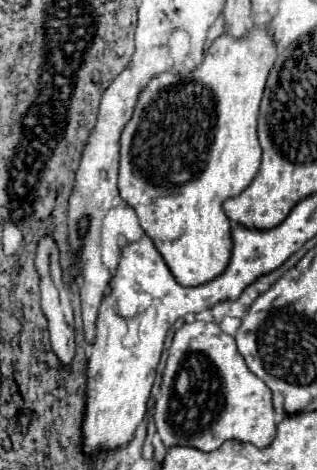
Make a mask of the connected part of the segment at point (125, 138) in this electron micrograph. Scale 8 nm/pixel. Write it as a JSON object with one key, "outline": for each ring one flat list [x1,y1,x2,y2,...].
{"outline":[[255,25,249,31,249,35,245,35,245,39,229,39,229,35,221,35,207,49,205,61,195,71,191,71,187,75,161,73,155,79,151,79,151,83,145,87,145,91,141,91,135,113,133,113,131,121,125,125,125,129,121,133,121,167,119,167,119,193,121,193,121,199,129,207,135,209,141,227,145,229,145,233,155,243,155,247,161,253,161,257,165,259,169,271,185,287,205,285,211,279,219,277,227,269,227,263,231,259,231,247,233,247,231,221,227,219,227,215,223,211,223,201,243,193,249,187,249,183,253,181,253,177,257,175,257,171,259,171,261,147,259,147,259,141,257,141,257,115,259,115,259,101,261,101,261,95,263,95,263,89,265,89,265,81,267,81,267,75,269,75,269,71,271,71,271,67,275,63,275,57,277,57,277,47,275,47,275,41,269,37,267,27,257,27]]}

